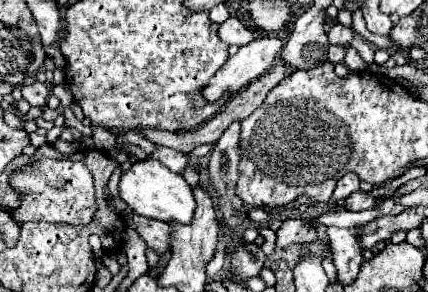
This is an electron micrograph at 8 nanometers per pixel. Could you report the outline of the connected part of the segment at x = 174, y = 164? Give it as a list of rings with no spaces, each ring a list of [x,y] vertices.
[[[156,146],[156,150],[152,152],[152,158],[160,160],[164,166],[168,166],[172,172],[182,172],[188,164],[188,156],[174,150],[174,148],[166,148],[166,146]]]

